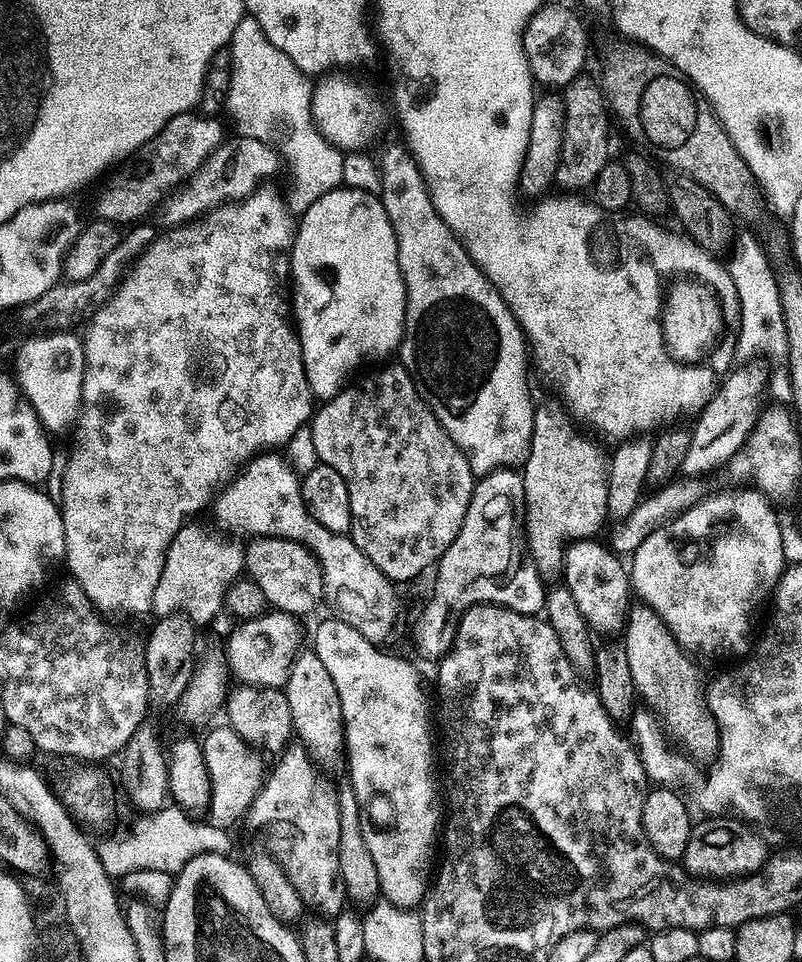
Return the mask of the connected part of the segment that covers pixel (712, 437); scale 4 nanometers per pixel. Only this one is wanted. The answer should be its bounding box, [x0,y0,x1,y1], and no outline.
[683,380,760,478]

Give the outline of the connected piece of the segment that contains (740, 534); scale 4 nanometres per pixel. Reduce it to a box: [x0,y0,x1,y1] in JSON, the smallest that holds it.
[630,486,786,658]

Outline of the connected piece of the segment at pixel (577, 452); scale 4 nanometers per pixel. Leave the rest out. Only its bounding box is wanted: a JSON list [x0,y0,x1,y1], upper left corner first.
[522,404,609,574]

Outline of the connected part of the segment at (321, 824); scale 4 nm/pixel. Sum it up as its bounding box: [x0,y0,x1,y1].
[246,742,346,918]

